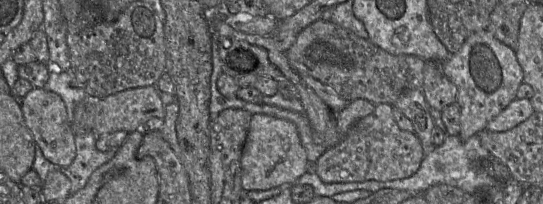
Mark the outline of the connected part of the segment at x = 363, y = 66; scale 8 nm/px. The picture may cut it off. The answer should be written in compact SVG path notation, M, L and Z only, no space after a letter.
M322 19L299 32L286 55L290 67L298 74L307 74L315 78L349 102L365 99L375 105L393 105L403 92L421 89L423 86L426 62L422 58L390 54L369 40Z

